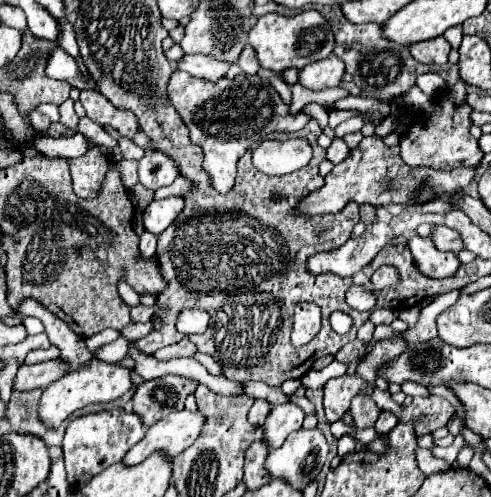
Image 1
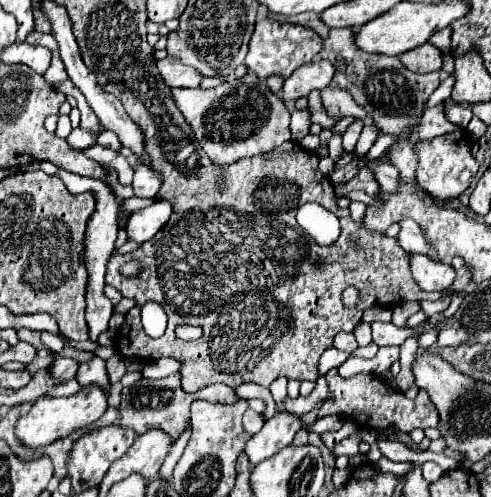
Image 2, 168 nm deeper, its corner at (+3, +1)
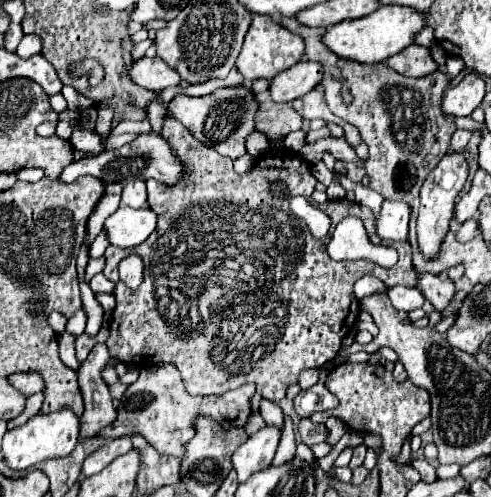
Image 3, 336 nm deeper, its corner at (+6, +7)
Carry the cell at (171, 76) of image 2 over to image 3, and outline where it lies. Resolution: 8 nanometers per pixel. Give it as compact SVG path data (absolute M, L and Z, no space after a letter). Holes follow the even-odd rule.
M142 57L130 69L130 77L140 87L146 87L152 91L162 91L166 87L174 87L182 83L182 77L178 75L178 71L166 65L166 61L162 61L160 57L152 57L152 59Z

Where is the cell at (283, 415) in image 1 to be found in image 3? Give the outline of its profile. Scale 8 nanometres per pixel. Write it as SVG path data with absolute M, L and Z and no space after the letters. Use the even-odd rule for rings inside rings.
M266 425L254 435L250 435L232 455L234 469L238 473L238 481L246 481L250 473L266 467L272 463L276 447L280 443L282 431L276 425Z

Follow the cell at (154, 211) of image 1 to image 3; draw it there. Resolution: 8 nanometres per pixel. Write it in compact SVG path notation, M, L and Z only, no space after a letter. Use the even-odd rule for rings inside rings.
M118 207L104 223L108 231L110 245L116 247L136 247L152 233L156 227L156 213L150 207Z

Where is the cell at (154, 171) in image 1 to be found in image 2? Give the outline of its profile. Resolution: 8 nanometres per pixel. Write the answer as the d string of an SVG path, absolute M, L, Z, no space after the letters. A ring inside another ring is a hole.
M139 165L135 169L135 177L133 177L133 193L135 193L135 197L141 197L141 199L155 197L159 187L161 187L161 177L153 169L149 169L145 165Z

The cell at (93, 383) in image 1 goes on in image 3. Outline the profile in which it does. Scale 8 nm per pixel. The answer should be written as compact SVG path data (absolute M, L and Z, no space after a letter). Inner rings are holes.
M64 407L52 413L36 413L24 425L6 431L2 439L2 455L12 469L28 469L44 461L46 457L64 457L74 449L80 433L80 417L70 409Z

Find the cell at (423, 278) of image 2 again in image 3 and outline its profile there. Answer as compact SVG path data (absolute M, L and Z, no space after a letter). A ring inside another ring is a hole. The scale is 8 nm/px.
M422 273L420 275L420 289L424 297L438 309L444 311L454 297L454 281L448 277L440 277L434 273Z

